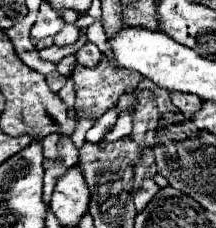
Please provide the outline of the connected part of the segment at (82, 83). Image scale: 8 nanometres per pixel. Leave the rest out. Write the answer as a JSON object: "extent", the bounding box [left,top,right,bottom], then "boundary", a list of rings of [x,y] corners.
{"extent":[72,56,142,118],"boundary":[[[104,56],[96,68],[76,66],[72,80],[76,84],[76,114],[80,118],[100,118],[118,104],[126,88],[136,88],[142,76],[130,70],[116,70]]]}

